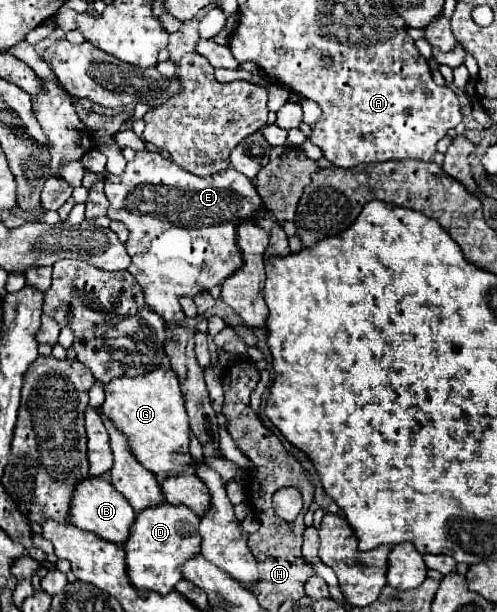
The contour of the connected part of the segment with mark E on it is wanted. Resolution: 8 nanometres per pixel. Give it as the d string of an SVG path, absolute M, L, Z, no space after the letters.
M149 151L135 153L135 159L127 163L123 175L117 177L107 173L105 195L109 199L107 217L113 221L123 221L129 227L129 239L125 247L133 261L127 271L141 285L145 303L155 309L167 323L181 323L185 319L179 297L193 299L201 291L209 291L211 287L221 285L237 269L241 269L243 257L237 247L237 227L243 221L249 221L261 207L261 197L255 183L243 173L237 173L229 167L209 177L197 177L175 165L171 159Z

